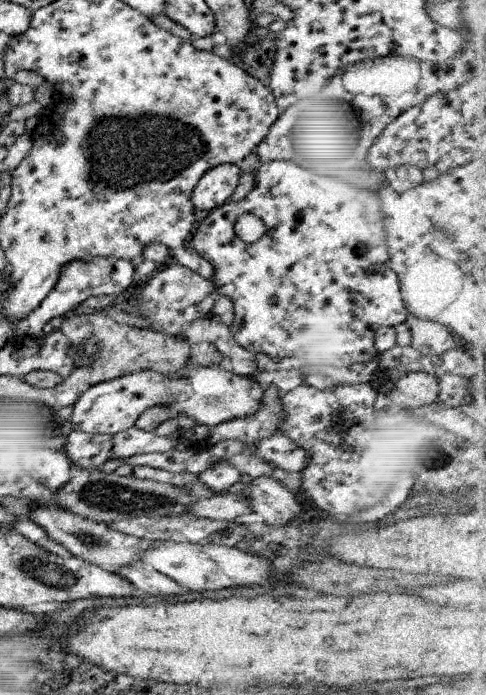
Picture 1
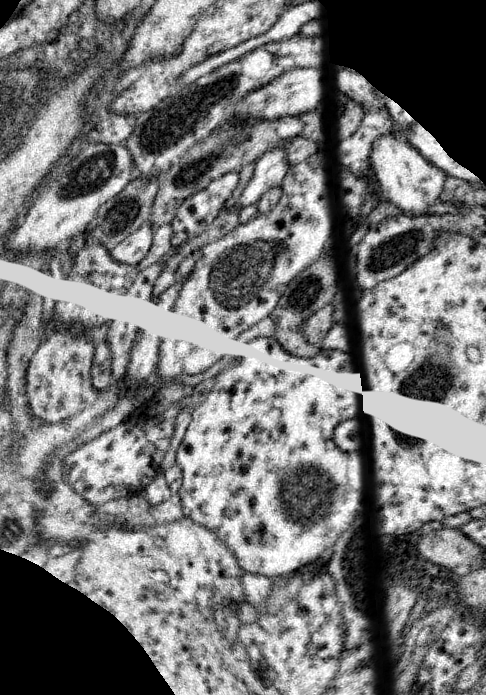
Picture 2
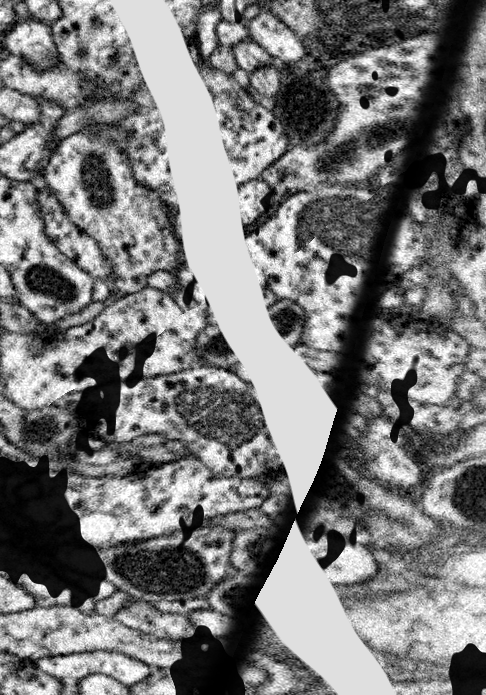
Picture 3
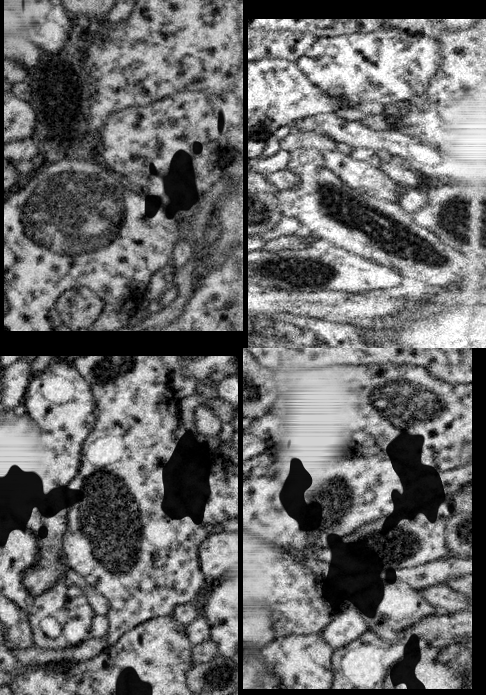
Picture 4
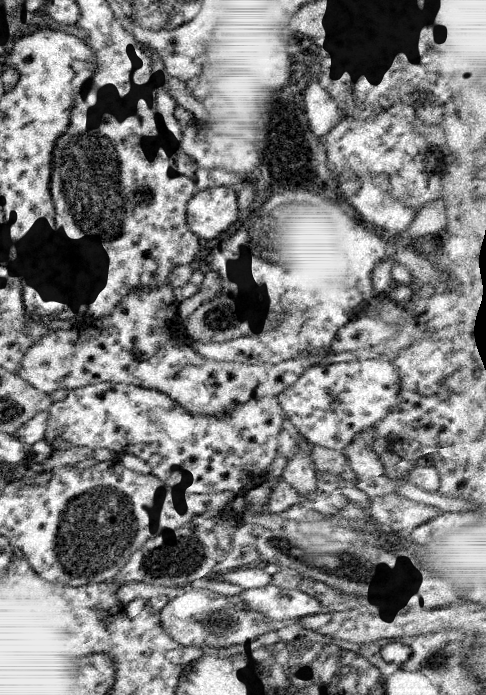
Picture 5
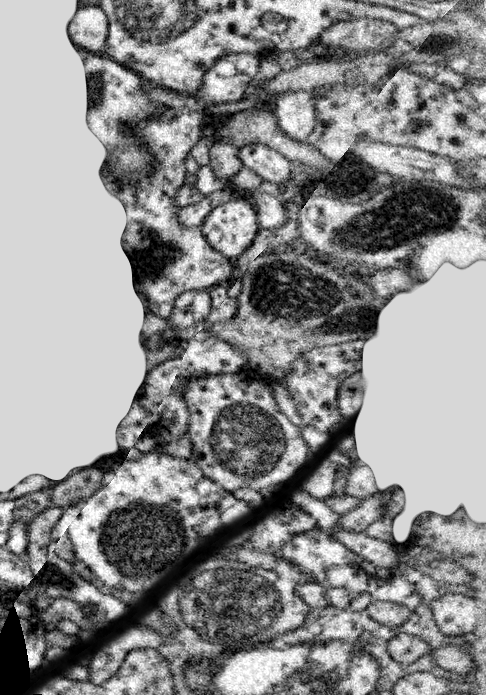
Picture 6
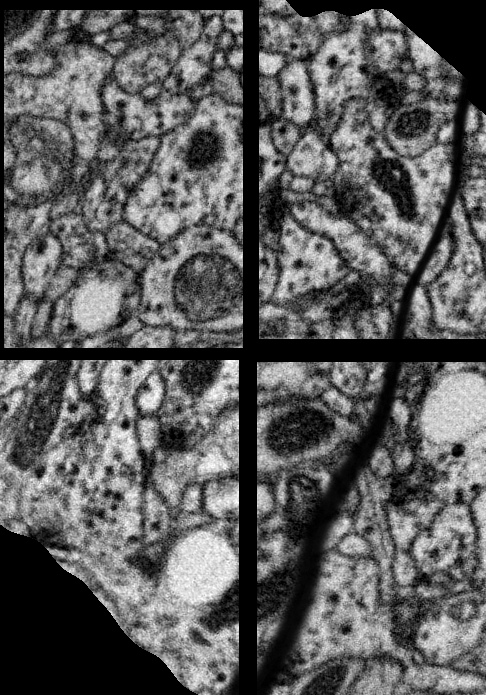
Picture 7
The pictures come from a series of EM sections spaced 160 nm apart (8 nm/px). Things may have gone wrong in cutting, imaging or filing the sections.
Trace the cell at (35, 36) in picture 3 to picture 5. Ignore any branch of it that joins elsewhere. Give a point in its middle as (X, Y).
(53, 67)

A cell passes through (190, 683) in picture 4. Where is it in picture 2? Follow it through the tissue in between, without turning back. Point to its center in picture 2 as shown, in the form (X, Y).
(308, 291)

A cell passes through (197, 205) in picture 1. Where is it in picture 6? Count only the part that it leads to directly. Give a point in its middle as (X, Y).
(229, 227)

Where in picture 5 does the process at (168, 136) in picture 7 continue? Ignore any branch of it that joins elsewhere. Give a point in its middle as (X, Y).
(77, 527)

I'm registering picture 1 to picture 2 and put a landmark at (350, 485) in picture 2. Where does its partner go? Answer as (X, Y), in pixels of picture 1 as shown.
(285, 198)

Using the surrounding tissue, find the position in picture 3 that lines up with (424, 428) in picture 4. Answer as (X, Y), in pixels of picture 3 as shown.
(229, 446)

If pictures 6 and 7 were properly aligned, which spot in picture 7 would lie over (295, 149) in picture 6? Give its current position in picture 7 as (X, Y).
(350, 540)

